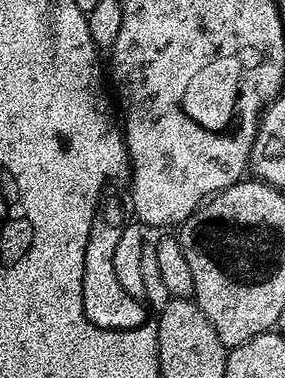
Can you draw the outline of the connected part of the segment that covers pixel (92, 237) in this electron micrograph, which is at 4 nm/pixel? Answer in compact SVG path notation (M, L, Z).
M103 195L99 199L96 213L89 226L88 243L84 252L84 278L81 280L81 308L85 319L104 331L132 331L140 328L148 320L147 307L141 299L133 297L124 289L115 272L115 252L120 244L120 236L128 224L128 212L120 199Z

